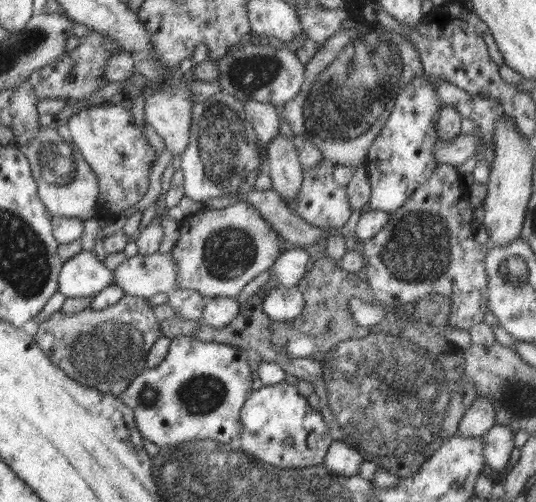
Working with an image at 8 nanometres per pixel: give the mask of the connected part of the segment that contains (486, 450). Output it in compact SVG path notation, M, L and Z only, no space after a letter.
M494 425L482 436L483 458L495 475L509 464L514 448L514 432L505 426Z

